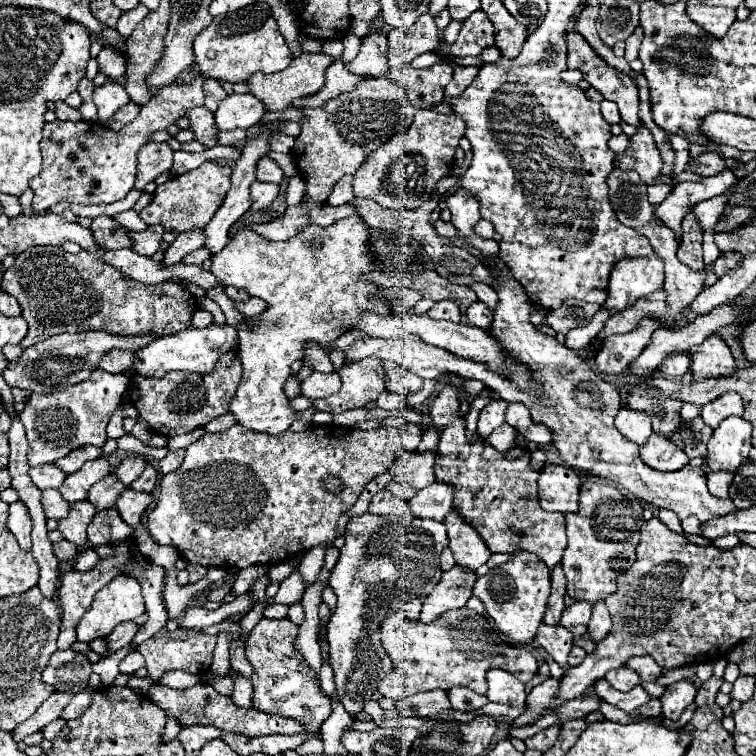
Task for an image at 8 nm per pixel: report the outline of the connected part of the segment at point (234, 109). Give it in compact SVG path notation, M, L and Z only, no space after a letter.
M228 95L220 101L218 111L214 113L216 127L224 129L248 129L262 117L262 103L254 95Z

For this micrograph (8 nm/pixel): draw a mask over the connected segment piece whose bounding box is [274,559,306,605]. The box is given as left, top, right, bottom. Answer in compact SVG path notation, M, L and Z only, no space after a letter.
M294 559L294 571L292 575L280 585L280 591L278 595L274 597L274 603L282 603L282 605L292 605L292 603L298 603L302 599L302 593L306 591L306 585L298 573L298 563L300 559Z

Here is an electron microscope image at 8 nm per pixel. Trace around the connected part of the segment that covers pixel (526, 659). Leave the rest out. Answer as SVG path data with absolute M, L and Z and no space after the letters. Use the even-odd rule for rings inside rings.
M468 607L448 611L432 623L410 621L400 613L388 613L380 633L382 633L382 645L390 655L394 669L380 681L378 691L384 697L390 697L392 701L400 701L420 691L432 691L432 689L448 691L458 685L468 687L480 695L486 695L487 684L484 675L492 667L506 669L524 685L538 675L538 661L530 651L522 649L522 657L518 657L520 651L510 645L504 645L498 633L494 633L490 621ZM456 633L464 633L462 637L466 639L456 639Z

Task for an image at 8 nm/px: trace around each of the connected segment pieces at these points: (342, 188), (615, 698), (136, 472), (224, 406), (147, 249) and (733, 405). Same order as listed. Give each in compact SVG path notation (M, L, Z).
M346 175L346 177L342 177L336 185L334 185L334 189L332 189L332 193L330 193L330 197L328 197L328 205L332 205L332 207L338 207L338 205L344 205L344 203L350 203L354 199L354 193L352 193L352 177L350 175Z
M606 679L598 681L598 685L594 685L596 689L596 695L612 705L616 705L618 709L622 711L636 711L638 707L642 707L644 703L648 703L652 699L652 695L646 693L646 689L642 685L636 685L634 689L630 689L628 693L622 693L622 691L616 691L608 685Z
M138 455L138 457L126 459L126 461L122 461L122 463L118 465L116 477L118 477L124 485L130 485L132 481L136 481L136 479L142 475L144 469L146 469L146 459Z
M234 351L234 353L226 353L226 357L218 361L218 365L210 375L182 373L182 371L166 373L160 379L146 375L130 375L128 395L138 415L154 429L154 433L164 437L174 437L180 433L188 433L196 427L202 427L208 421L216 419L218 415L228 413L240 377L242 377L242 365L238 353Z
M148 225L144 231L130 231L126 229L128 237L132 239L132 251L138 255L154 255L160 249L160 241L162 241L162 225Z
M724 393L722 397L718 397L712 403L706 403L702 407L702 419L712 429L716 429L726 417L742 415L742 413L744 413L744 405L742 405L742 399L738 397L738 393Z

